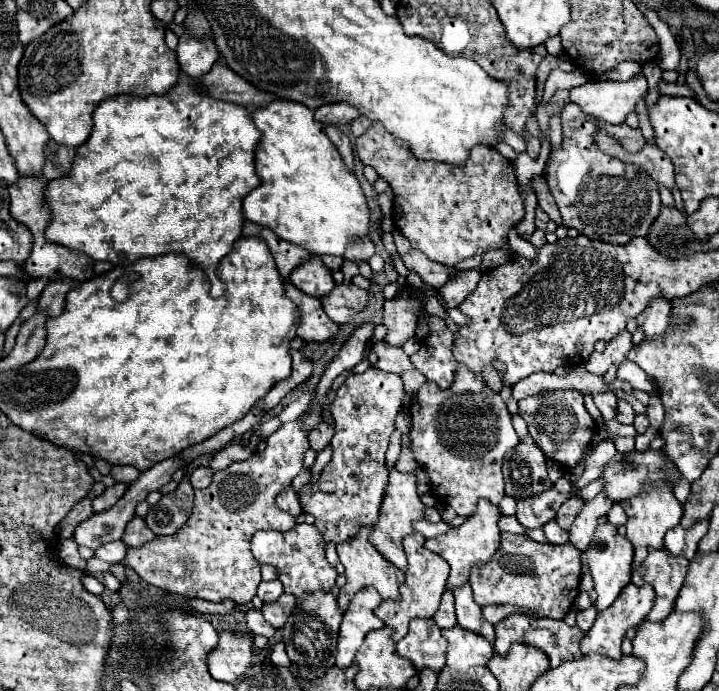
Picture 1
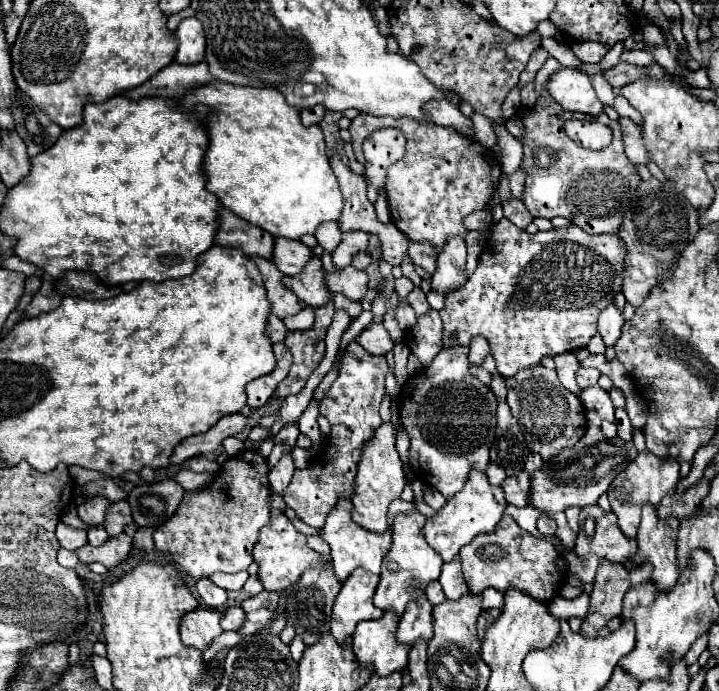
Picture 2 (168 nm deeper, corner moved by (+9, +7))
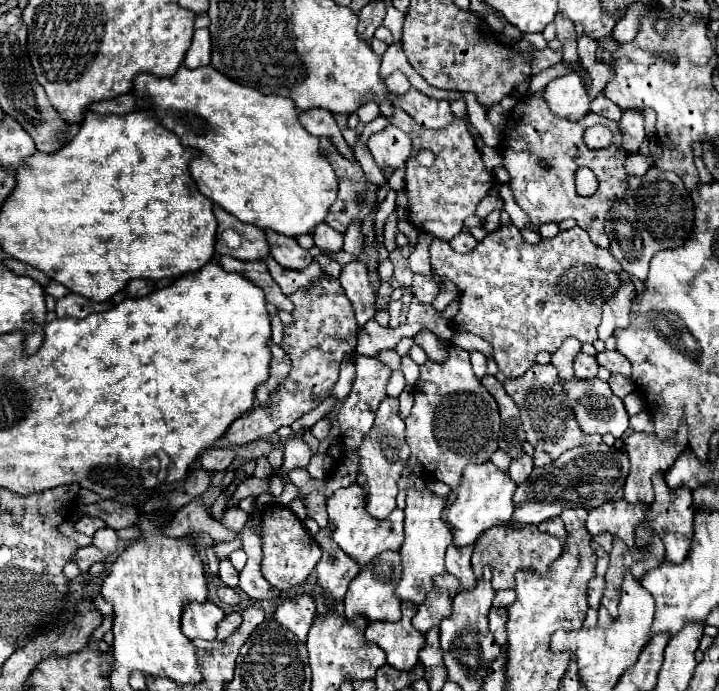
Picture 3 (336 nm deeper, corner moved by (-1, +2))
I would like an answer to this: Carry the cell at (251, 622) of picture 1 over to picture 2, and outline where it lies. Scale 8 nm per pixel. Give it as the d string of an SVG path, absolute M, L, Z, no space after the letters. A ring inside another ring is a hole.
M230 606L230 608L226 608L226 612L220 620L220 626L224 630L238 630L242 626L242 622L244 622L244 610L240 606Z

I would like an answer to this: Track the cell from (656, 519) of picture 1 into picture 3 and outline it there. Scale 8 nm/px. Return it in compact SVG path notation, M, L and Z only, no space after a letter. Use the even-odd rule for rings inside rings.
M680 427L676 439L672 441L658 441L656 435L644 435L644 433L632 433L624 441L626 451L630 455L630 475L624 485L624 501L626 503L644 503L646 509L652 503L652 475L662 473L666 475L668 469L674 465L674 461L688 449L688 427Z

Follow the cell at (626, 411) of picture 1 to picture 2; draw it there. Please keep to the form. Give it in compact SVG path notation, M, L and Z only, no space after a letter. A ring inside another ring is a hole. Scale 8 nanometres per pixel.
M598 384L596 386L590 386L590 388L584 388L580 392L580 402L586 410L594 410L602 420L608 420L608 422L614 422L614 406L612 406L612 400L608 396L606 390L602 390Z

